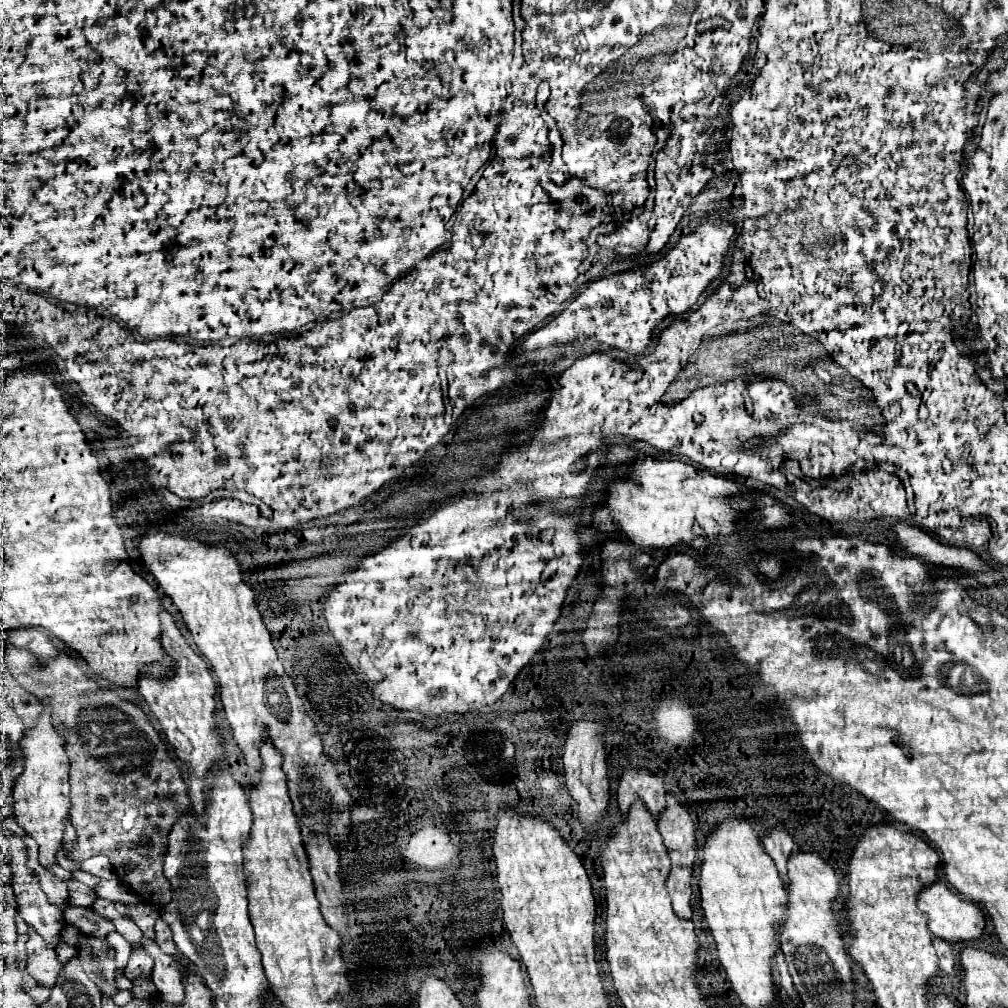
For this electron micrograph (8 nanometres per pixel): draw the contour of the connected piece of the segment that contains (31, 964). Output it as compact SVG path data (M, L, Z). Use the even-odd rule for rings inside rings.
M30 932L30 938L25 944L19 944L16 940L18 954L24 950L28 952L28 972L38 980L38 984L50 988L56 982L60 960L56 956L56 950L50 948L42 936L36 936L36 932Z

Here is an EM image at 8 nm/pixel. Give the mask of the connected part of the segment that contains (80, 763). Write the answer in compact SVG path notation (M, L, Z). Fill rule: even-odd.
M4 642L4 660L22 688L32 692L36 698L48 700L54 698L56 710L52 710L52 720L60 736L66 740L66 752L70 758L70 820L78 834L78 846L72 850L72 858L82 862L90 856L104 854L110 858L120 884L132 888L132 892L156 908L164 908L170 900L170 884L162 876L162 850L166 848L166 834L170 826L178 820L176 804L162 800L166 794L172 794L182 810L188 808L186 782L180 776L176 760L170 756L170 750L156 730L154 722L144 714L138 704L120 700L112 688L100 688L92 678L84 674L80 664L60 654L52 660L38 660L32 652Z

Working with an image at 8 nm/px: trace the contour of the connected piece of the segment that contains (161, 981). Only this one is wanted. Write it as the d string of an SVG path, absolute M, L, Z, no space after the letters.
M142 940L142 948L154 960L152 982L156 984L158 992L164 996L166 1002L180 1004L180 1000L184 998L182 972L178 970L178 964L174 962L174 958L164 954L154 940Z

